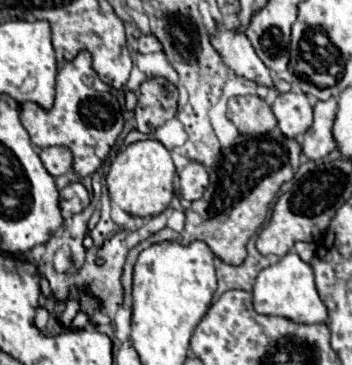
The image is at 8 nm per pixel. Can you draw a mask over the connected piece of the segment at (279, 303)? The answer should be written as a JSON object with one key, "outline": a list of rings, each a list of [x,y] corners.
{"outline":[[[289,252],[275,266],[269,266],[263,272],[259,272],[251,294],[253,294],[255,312],[259,314],[283,316],[287,320],[295,320],[297,324],[317,324],[327,320],[327,308],[319,300],[319,294],[315,290],[313,270],[295,252]]]}

